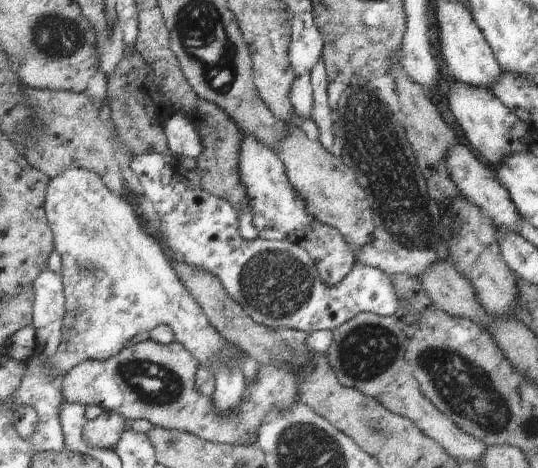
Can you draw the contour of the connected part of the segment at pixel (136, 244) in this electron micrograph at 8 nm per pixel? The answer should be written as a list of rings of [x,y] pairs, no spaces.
[[[66,169],[62,174],[56,175],[48,181],[47,191],[45,194],[45,213],[50,230],[53,232],[53,241],[55,251],[61,256],[62,270],[61,279],[65,294],[65,315],[63,316],[63,327],[61,330],[61,343],[54,356],[49,360],[51,365],[51,374],[54,377],[62,377],[72,370],[77,364],[81,362],[103,361],[108,360],[111,356],[118,354],[128,342],[132,340],[137,334],[144,331],[155,329],[160,325],[168,325],[172,329],[174,341],[180,343],[184,348],[196,359],[196,364],[199,367],[204,367],[209,371],[213,370],[212,358],[219,353],[227,344],[216,332],[216,329],[209,323],[204,311],[200,305],[192,298],[188,289],[183,285],[183,282],[178,278],[172,266],[171,255],[167,252],[158,235],[153,231],[151,226],[148,226],[141,218],[140,211],[136,204],[129,198],[122,196],[122,194],[115,193],[108,190],[108,187],[102,182],[102,179],[95,172],[86,169]]]

